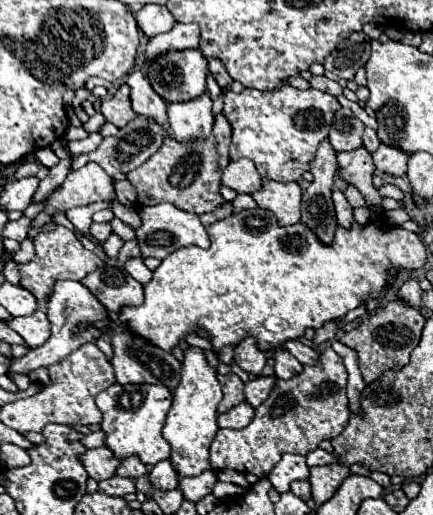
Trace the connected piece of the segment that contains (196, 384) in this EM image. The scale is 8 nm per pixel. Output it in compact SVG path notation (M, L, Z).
M199 347L185 349L179 387L173 391L173 407L167 413L163 435L173 453L171 463L181 477L193 477L209 469L209 445L217 433L217 405L223 399L217 369L209 365L205 351Z

